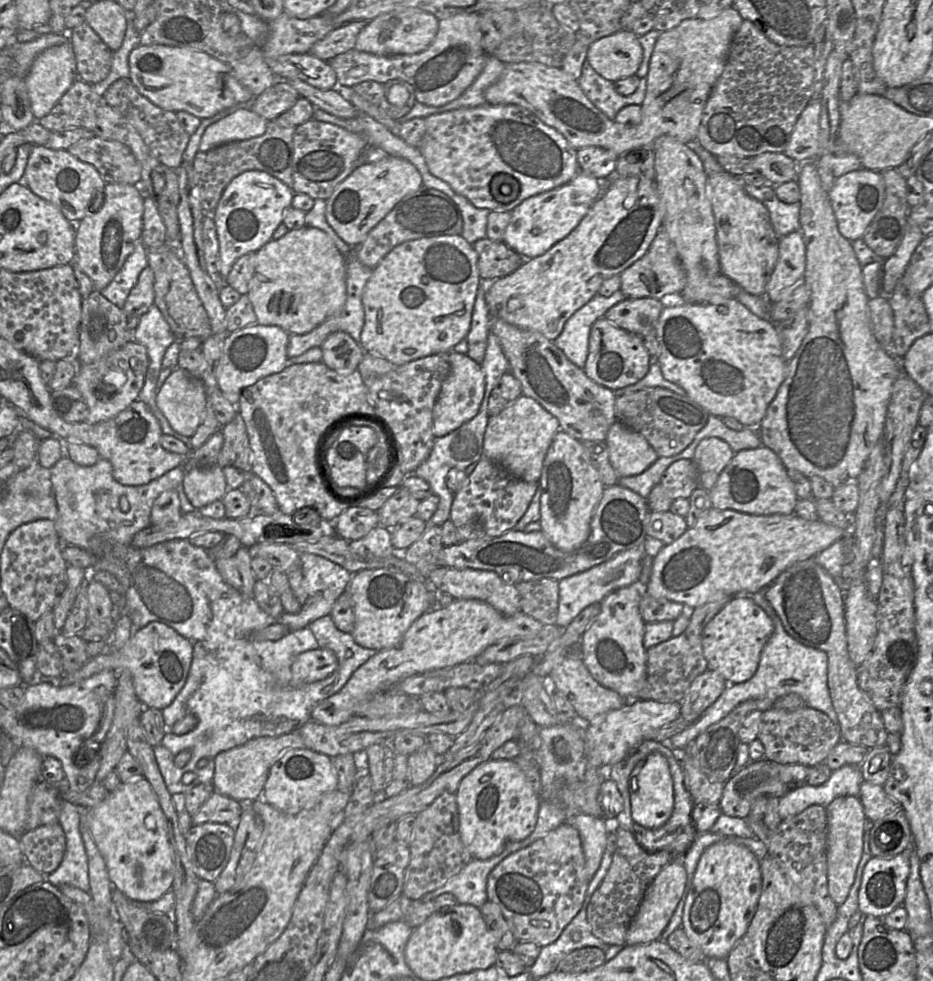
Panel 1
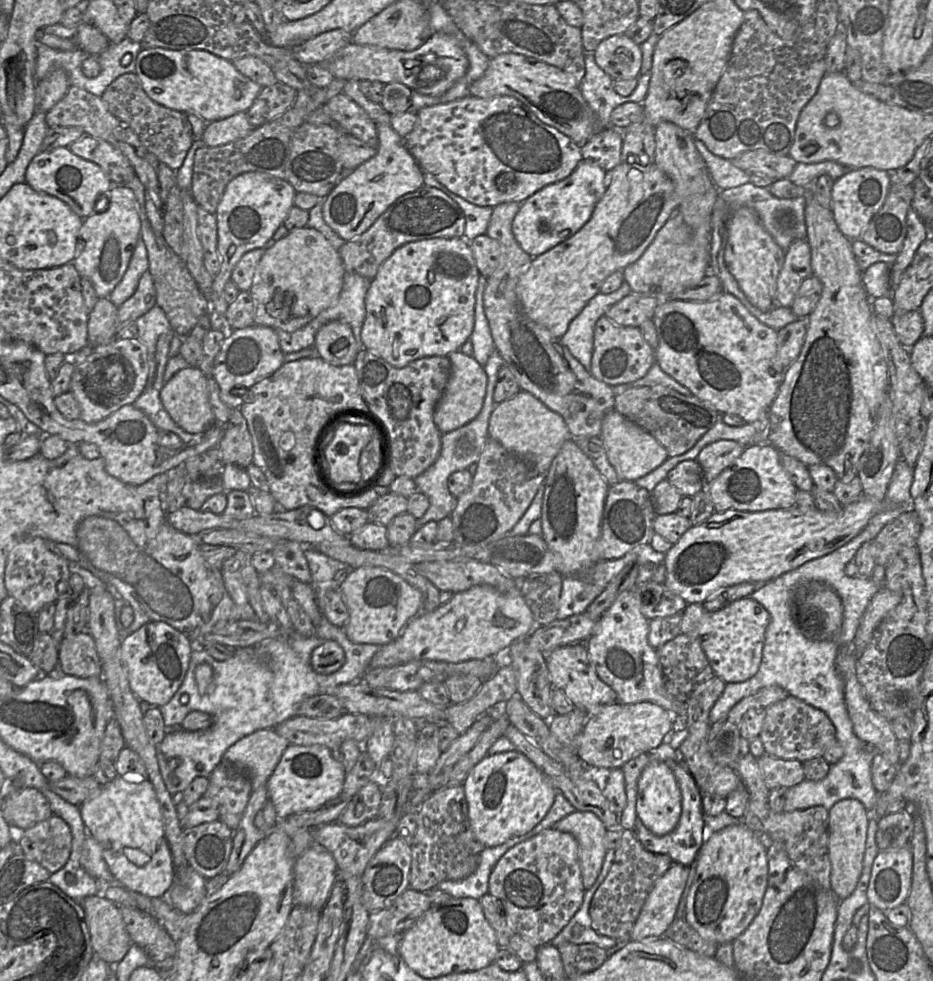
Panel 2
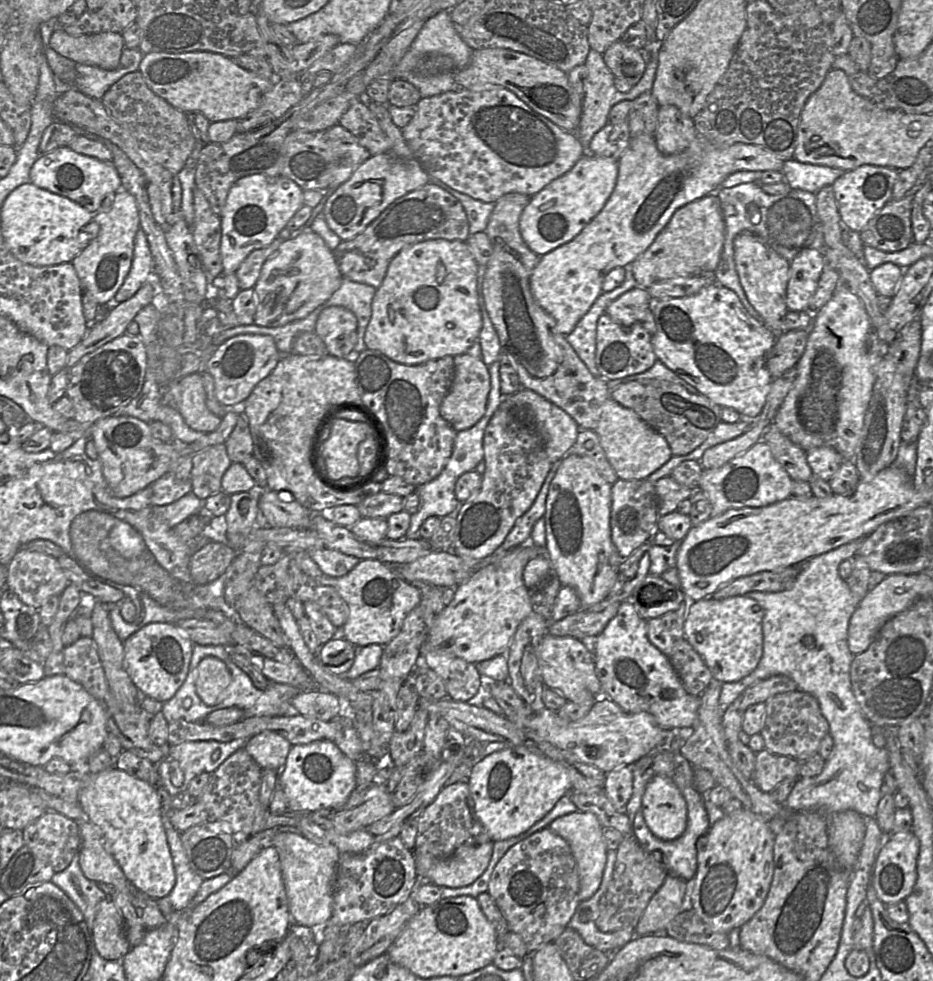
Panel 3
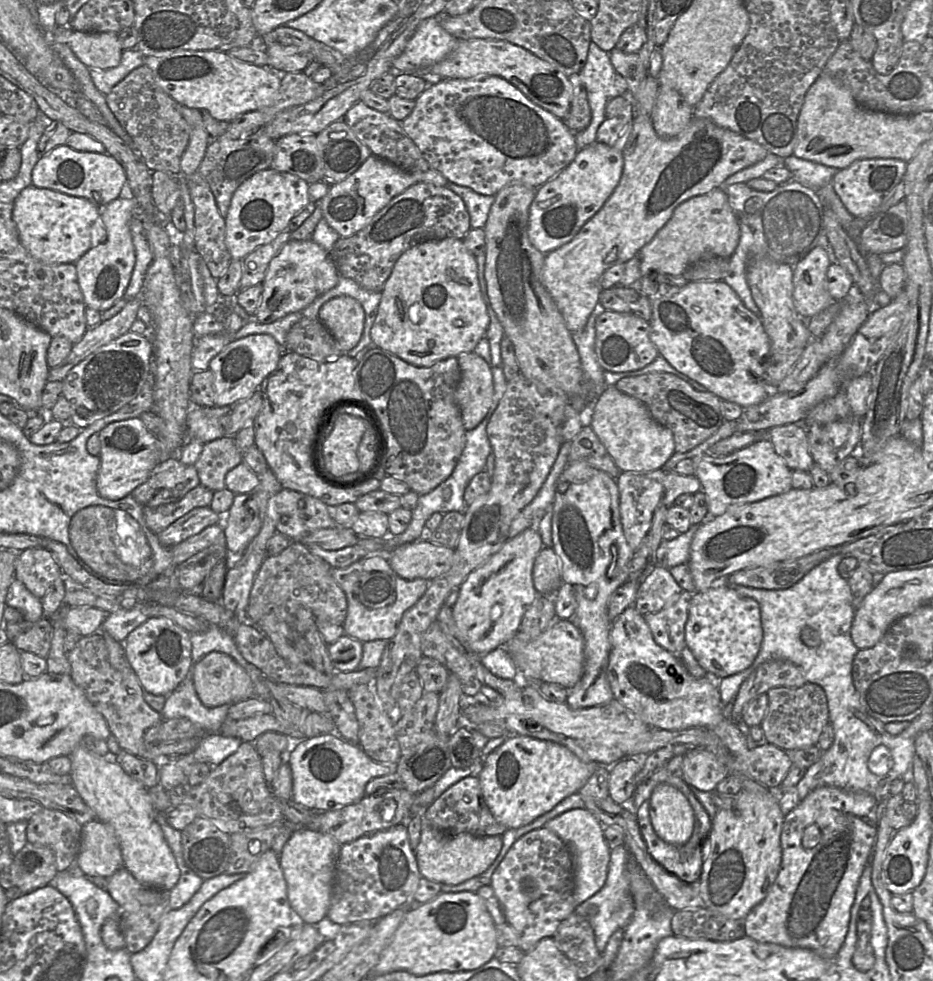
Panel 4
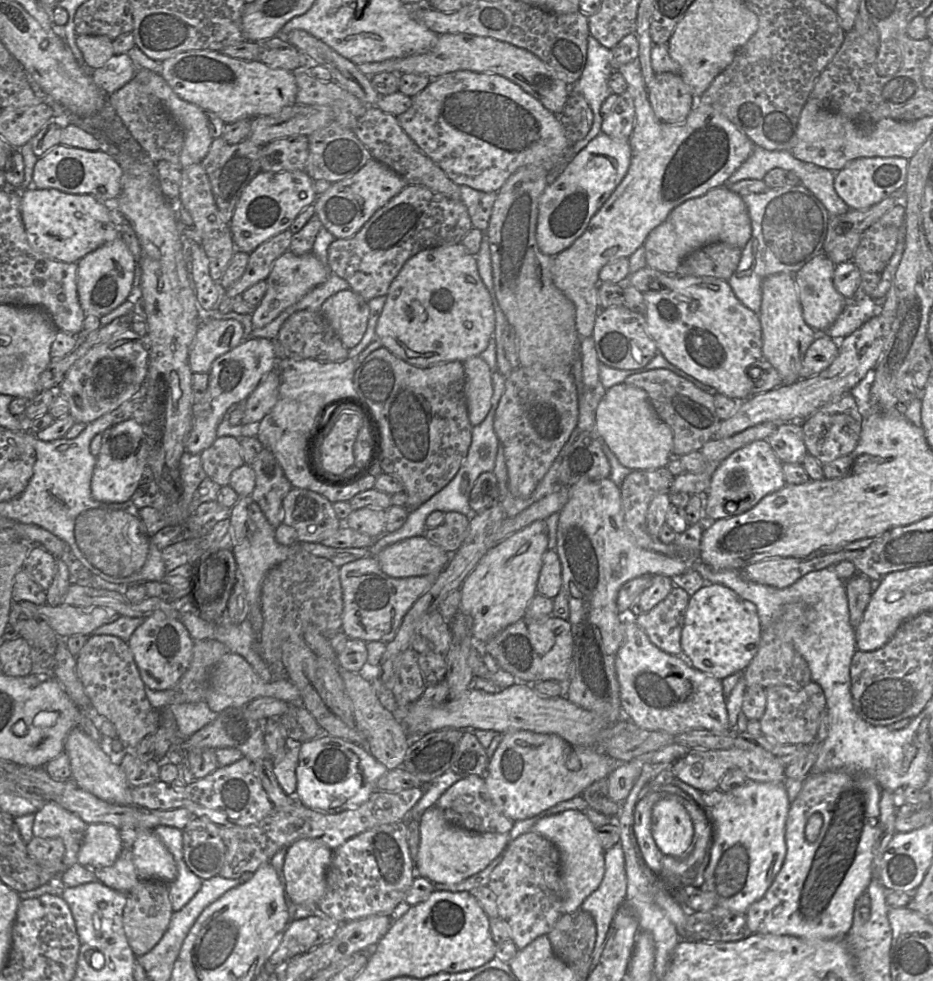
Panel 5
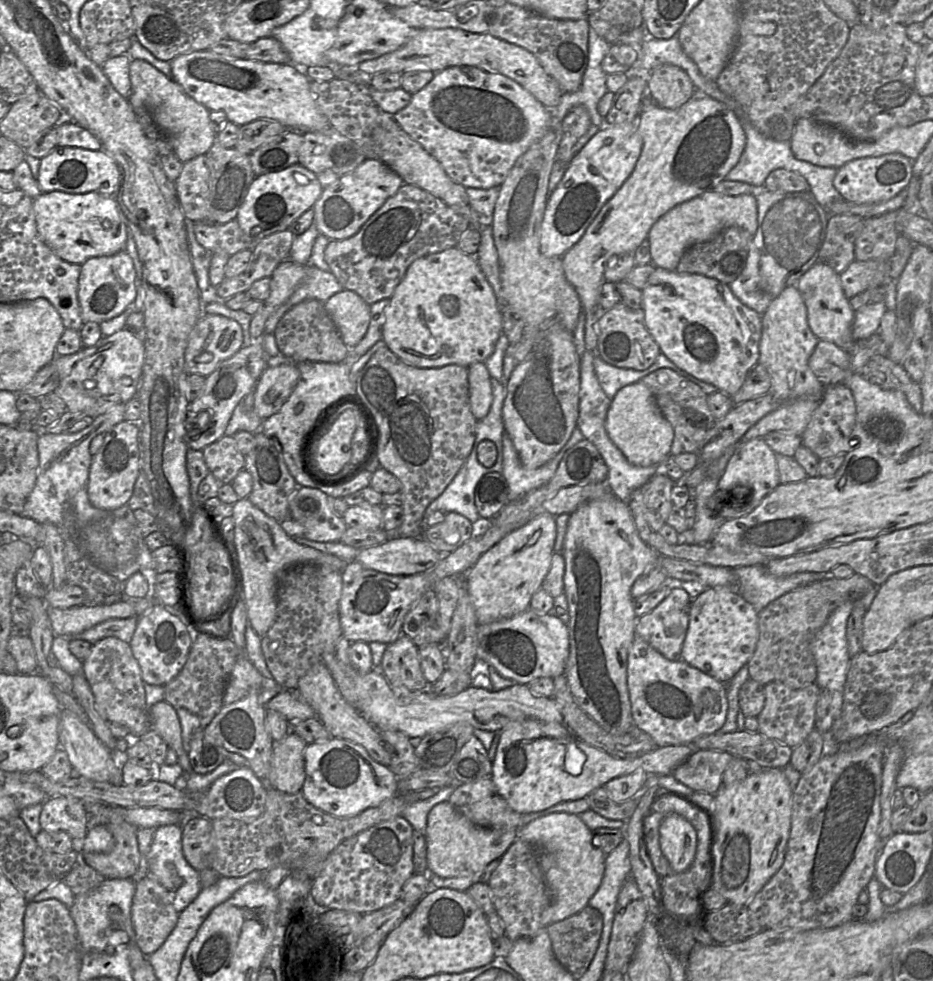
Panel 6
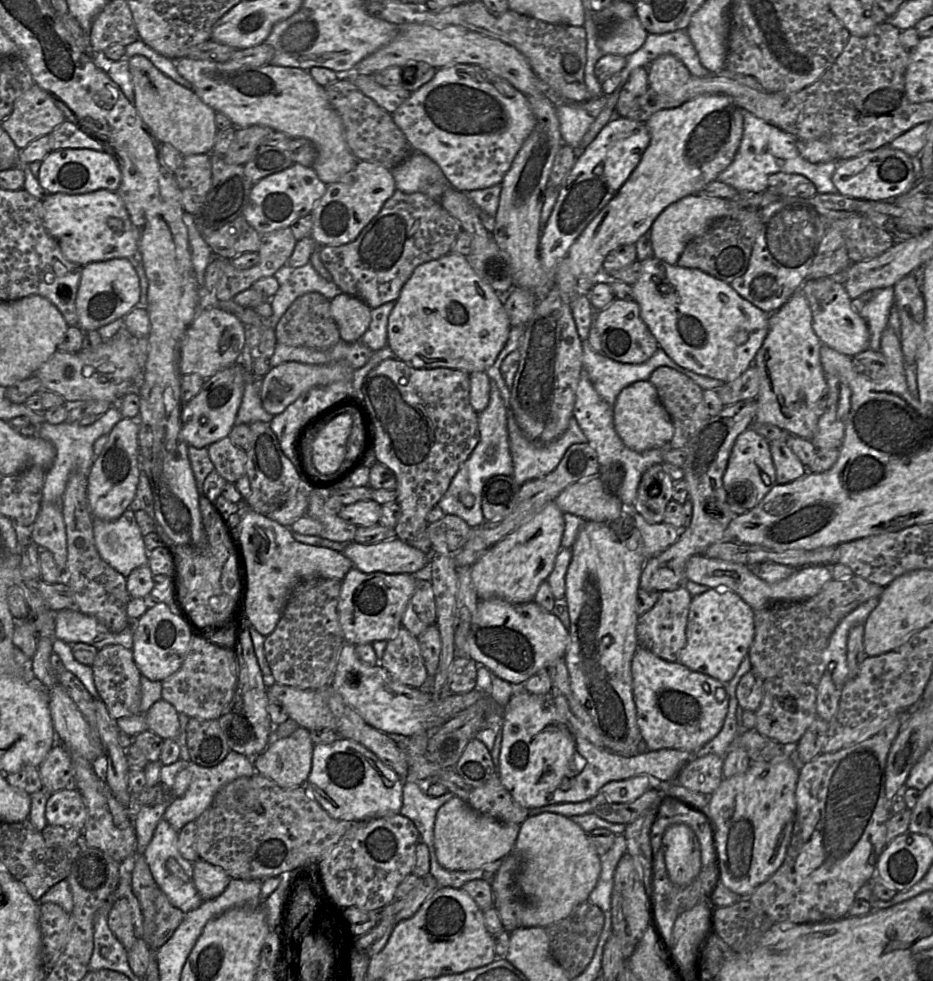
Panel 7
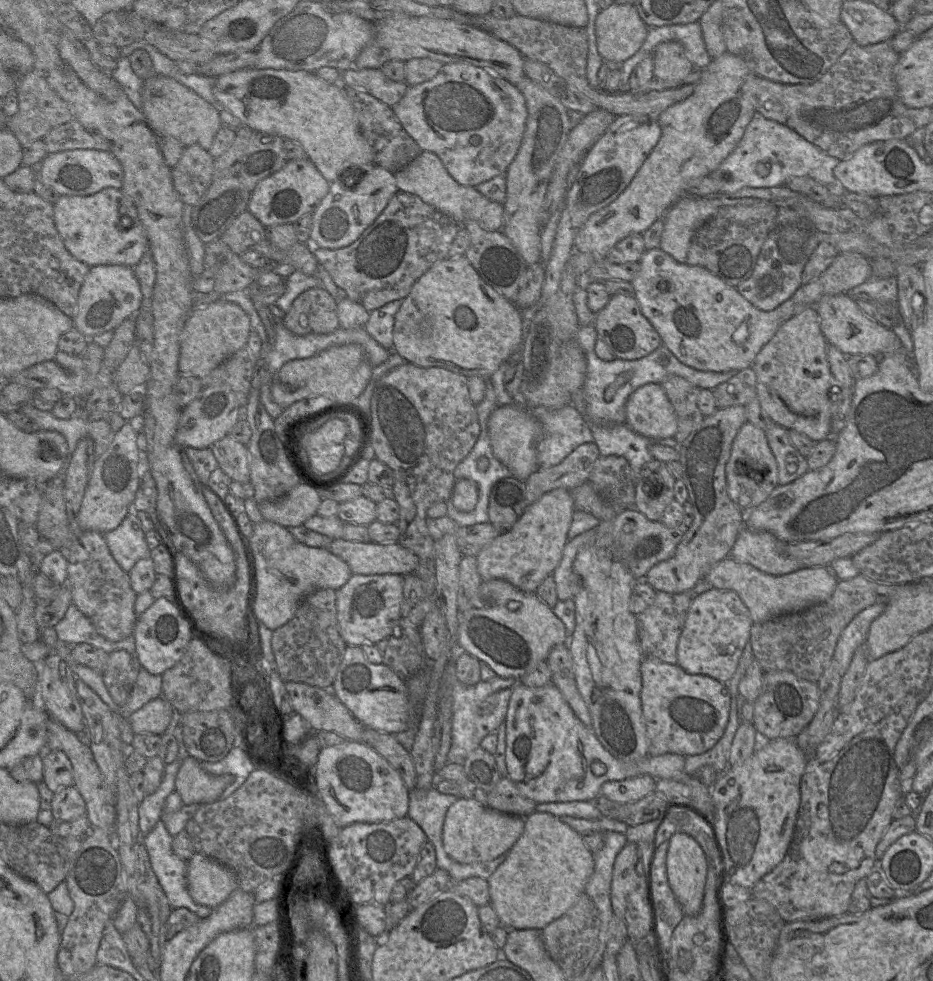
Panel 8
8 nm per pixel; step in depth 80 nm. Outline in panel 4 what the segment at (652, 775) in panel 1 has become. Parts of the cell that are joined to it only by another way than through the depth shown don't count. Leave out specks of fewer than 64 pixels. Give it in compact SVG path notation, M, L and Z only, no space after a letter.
M662 783L649 799L650 820L656 835L665 843L682 846L691 838L694 811L687 798L675 787Z

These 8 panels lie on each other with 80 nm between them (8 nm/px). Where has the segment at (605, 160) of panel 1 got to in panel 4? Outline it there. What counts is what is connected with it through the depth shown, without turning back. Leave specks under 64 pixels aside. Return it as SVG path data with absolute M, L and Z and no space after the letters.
M629 99L622 110L612 118L606 118L599 126L596 142L623 151L633 130L634 106Z

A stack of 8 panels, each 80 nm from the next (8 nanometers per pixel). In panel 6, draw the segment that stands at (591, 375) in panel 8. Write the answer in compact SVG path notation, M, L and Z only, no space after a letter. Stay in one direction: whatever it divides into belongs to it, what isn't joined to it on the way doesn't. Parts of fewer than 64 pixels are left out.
M597 353L594 357L593 364L599 383L605 394L611 400L622 387L639 382L643 377L659 368L672 369L679 375L686 377L687 379L700 386L707 395L719 391L715 386L701 381L688 372L680 369L663 353L659 353L654 363L645 370L635 370L613 366L606 363Z

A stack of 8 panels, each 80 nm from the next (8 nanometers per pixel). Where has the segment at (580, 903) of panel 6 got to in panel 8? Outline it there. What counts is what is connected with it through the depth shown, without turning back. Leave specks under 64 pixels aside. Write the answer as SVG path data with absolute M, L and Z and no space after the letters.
M534 812L525 818L522 835L509 851L507 858L488 878L490 904L495 909L501 926L507 929L542 930L563 916L585 894L586 885L594 871L594 854L582 836L558 817L544 812Z

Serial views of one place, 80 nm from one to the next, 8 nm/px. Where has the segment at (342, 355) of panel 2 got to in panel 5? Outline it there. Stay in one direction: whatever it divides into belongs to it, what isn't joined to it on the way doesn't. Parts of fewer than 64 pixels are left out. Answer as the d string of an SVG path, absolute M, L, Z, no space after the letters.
M351 289L330 296L320 312L347 349L355 347L363 338L369 319L368 301Z

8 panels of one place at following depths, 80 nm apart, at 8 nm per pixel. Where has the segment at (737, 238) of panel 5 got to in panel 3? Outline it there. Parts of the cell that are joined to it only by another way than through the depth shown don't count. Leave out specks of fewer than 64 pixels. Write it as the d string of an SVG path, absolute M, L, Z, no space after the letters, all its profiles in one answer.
M716 193L698 198L674 212L653 243L632 263L637 286L648 288L654 282L711 274L716 269L723 250L725 223Z

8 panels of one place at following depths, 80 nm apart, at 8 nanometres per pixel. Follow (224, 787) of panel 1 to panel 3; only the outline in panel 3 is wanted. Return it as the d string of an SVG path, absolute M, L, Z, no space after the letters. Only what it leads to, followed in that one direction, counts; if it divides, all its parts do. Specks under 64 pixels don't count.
M264 731L247 739L244 749L262 769L283 769L292 744L274 731Z

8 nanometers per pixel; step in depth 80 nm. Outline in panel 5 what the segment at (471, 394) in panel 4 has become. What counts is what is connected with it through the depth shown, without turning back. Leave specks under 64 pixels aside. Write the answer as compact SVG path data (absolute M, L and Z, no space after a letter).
M474 356L463 362L465 370L465 398L468 417L474 427L487 416L493 396L491 369L480 356Z

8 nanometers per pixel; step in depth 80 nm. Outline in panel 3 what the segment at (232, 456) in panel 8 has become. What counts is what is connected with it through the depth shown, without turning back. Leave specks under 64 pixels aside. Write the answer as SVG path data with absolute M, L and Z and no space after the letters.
M224 443L210 446L192 456L190 480L193 493L205 500L221 490L221 480L232 464Z

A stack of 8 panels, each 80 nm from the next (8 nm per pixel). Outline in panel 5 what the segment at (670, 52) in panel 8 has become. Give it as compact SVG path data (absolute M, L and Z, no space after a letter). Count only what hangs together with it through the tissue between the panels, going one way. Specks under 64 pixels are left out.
M658 73L647 88L654 114L662 122L682 122L695 106L695 98L679 74Z

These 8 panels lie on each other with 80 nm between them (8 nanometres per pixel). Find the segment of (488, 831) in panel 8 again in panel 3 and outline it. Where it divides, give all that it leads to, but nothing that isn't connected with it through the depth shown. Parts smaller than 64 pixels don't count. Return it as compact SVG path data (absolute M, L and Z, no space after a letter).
M494 842L481 845L462 845L449 858L434 863L421 882L459 888L472 884L486 870L493 853Z

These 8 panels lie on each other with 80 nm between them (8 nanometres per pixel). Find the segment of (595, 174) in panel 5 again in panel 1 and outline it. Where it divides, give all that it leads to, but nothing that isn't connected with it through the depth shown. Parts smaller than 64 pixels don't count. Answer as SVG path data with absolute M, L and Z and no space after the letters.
M578 171L568 183L531 196L517 205L511 211L503 242L524 259L540 256L576 228L601 194L600 180Z

